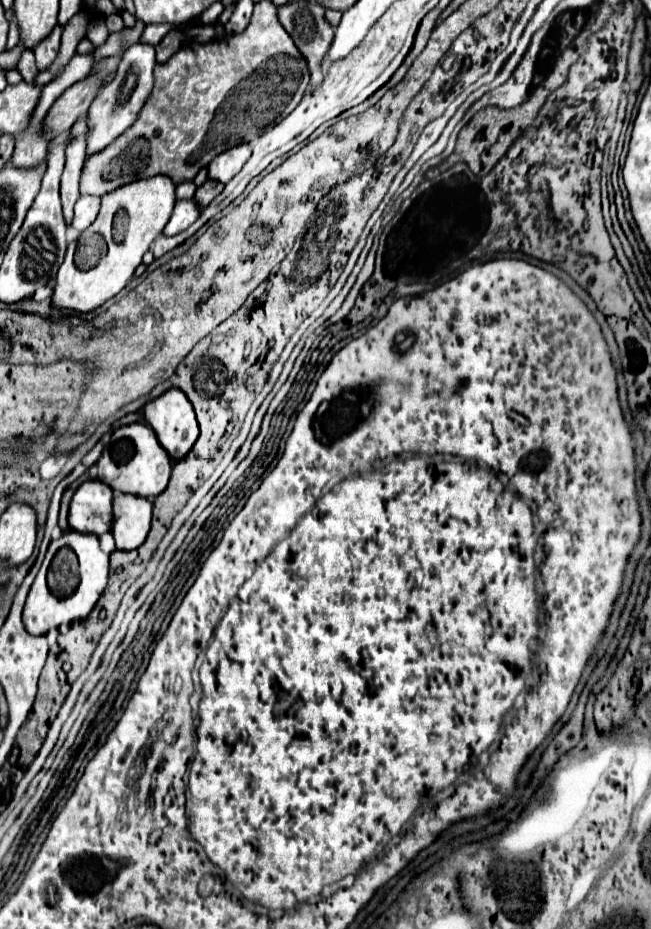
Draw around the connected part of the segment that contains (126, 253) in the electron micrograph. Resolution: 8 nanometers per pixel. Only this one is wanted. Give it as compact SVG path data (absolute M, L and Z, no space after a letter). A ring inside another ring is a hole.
M154 175L154 179L140 179L136 183L128 183L120 189L104 195L100 213L90 227L92 227L92 231L98 231L100 235L104 235L104 239L108 243L108 253L98 261L96 267L92 267L88 271L76 269L76 273L74 275L70 273L68 279L64 279L64 273L66 273L66 269L70 271L72 269L70 265L74 265L74 263L64 261L60 265L60 271L58 271L58 277L56 277L56 289L54 289L54 295L52 295L52 305L62 307L62 309L74 309L78 313L88 313L88 311L100 307L110 297L114 297L116 293L120 293L126 287L128 279L132 277L134 269L142 263L142 255L150 249L150 243L154 241L154 237L168 223L170 213L172 213L174 203L176 203L174 189L176 189L176 185L172 183L172 179L168 179L168 175ZM118 207L124 207L130 215L128 235L124 237L122 243L116 243L110 235L112 217L118 211Z

